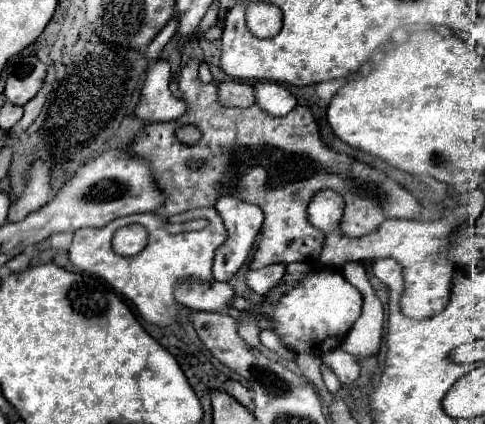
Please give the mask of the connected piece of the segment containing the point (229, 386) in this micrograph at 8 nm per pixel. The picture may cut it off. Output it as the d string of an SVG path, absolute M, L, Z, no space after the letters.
M226 379L224 381L224 387L222 387L226 393L230 393L238 403L242 403L244 407L250 407L252 405L252 395L250 391L240 383L240 381L234 381L234 379Z

